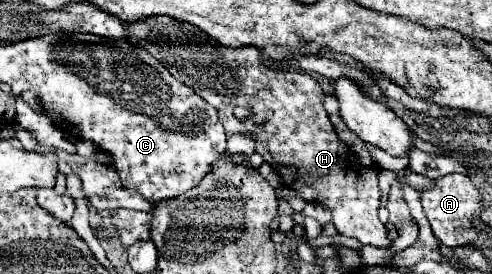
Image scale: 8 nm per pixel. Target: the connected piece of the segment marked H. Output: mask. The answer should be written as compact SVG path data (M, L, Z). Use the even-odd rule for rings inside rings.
M144 17L144 21L132 21L132 25L124 25L128 31L128 41L134 45L144 45L150 49L150 55L158 59L178 81L192 87L200 97L204 97L214 109L218 109L218 117L226 129L226 135L234 133L250 133L258 141L256 153L270 163L278 175L284 179L284 185L298 191L300 197L312 203L320 203L332 211L332 223L336 225L340 235L356 237L364 245L386 247L388 229L378 219L380 207L380 187L378 187L378 169L374 165L366 167L358 161L358 155L344 143L334 131L323 106L324 91L318 81L302 71L284 71L264 63L256 47L226 47L216 43L204 31L194 25L170 19L170 17ZM234 107L252 107L252 115L244 121L238 121L234 115Z

